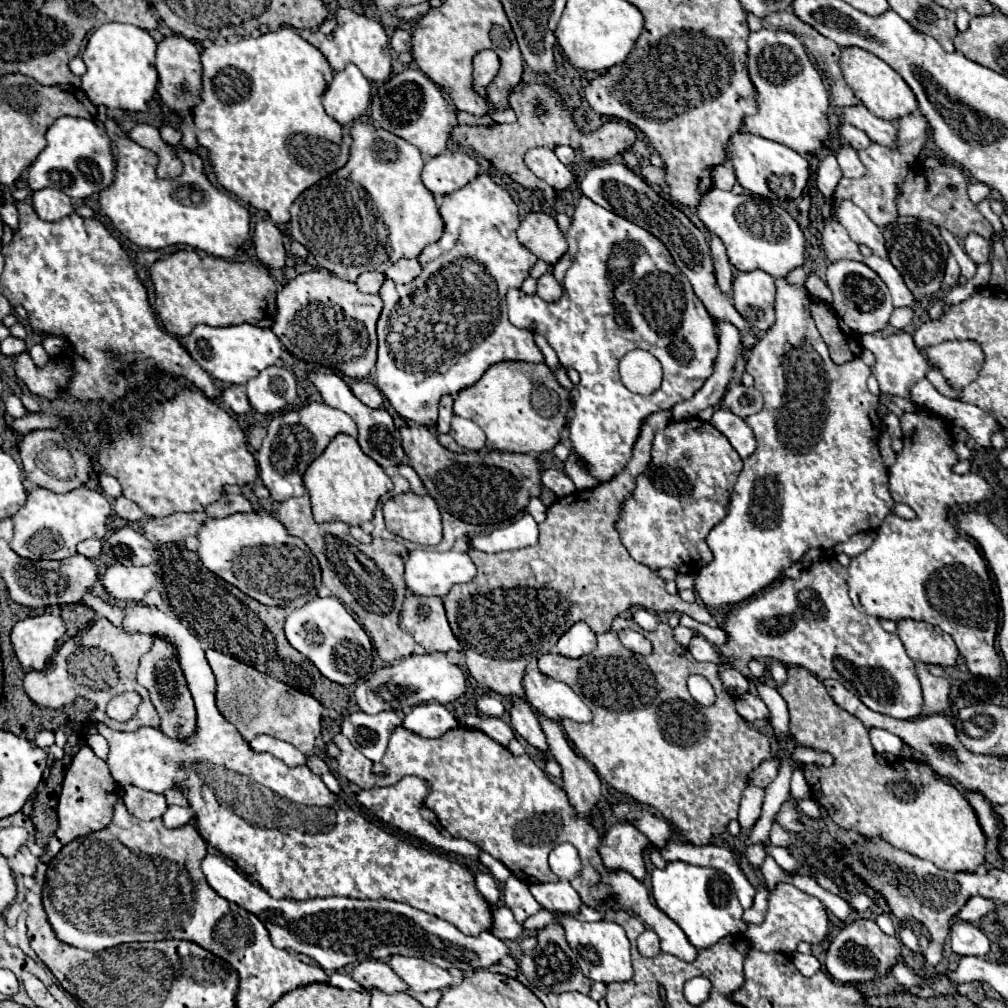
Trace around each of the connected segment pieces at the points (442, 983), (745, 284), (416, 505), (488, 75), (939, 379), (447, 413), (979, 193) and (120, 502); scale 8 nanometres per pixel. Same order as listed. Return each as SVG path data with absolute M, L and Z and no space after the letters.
M392 956L390 968L408 984L412 992L428 992L442 990L452 986L452 976L448 970L426 962L424 958L408 958L408 956Z
M762 270L738 272L734 278L732 300L736 310L758 330L774 324L774 278Z
M412 490L410 492L404 492L404 494L398 494L398 496L392 496L388 502L384 502L384 522L386 522L386 528L410 542L418 542L418 544L426 544L426 546L436 546L440 544L442 540L442 516L440 516L440 510L436 506L436 502L432 500L430 494L414 494Z
M492 50L480 52L474 58L474 88L482 92L482 88L486 88L492 82L498 68L500 68L500 58L496 56L496 52Z
M931 369L927 372L926 378L930 380L933 386L940 392L943 396L950 399L958 399L958 393L956 390L952 389L947 385L944 377L937 369Z
M444 394L440 400L440 416L438 416L438 432L450 432L450 420L452 420L452 396Z
M976 182L976 184L970 184L970 186L968 186L968 194L970 194L970 200L972 200L974 204L978 204L978 202L982 202L984 198L988 198L988 196L992 194L992 188L988 188L988 186L982 184L982 182Z
M118 496L114 500L114 510L124 520L142 520L144 518L144 512L132 500L128 500L124 496Z

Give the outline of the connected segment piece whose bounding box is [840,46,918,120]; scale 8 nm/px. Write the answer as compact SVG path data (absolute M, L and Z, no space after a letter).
M850 46L850 48L842 48L842 56L840 56L840 68L844 74L846 84L852 88L854 96L874 114L880 116L884 120L898 120L900 116L912 114L914 110L918 110L916 104L916 96L914 92L908 88L908 84L902 80L902 76L892 70L884 60L880 60L878 56Z

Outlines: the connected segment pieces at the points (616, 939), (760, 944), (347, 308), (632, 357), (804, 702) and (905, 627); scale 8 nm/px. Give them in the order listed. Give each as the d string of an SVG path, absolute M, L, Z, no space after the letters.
M562 918L568 944L578 954L578 964L586 972L586 976L594 982L628 982L634 976L634 968L630 962L630 942L626 932L616 922L600 920L600 922L578 922L574 918Z
M778 882L770 894L764 922L750 924L748 932L746 932L746 940L750 942L752 948L762 950L762 952L792 954L792 952L796 952L796 946L802 940L808 944L820 944L828 934L828 926L830 926L828 910L818 898L794 888L792 884Z
M320 268L306 274L298 274L292 282L288 282L276 298L276 318L272 330L280 336L282 344L306 362L318 362L322 366L332 368L334 372L342 372L350 378L368 378L370 370L376 364L376 322L382 312L382 298L378 294L364 294L358 290L354 282L342 280L332 272Z
M632 350L620 360L622 384L636 394L652 394L660 388L662 366L646 350Z
M790 666L788 680L776 686L776 690L788 704L790 732L794 734L794 738L800 744L810 746L814 750L830 752L836 760L834 766L830 768L806 768L804 776L812 788L812 798L820 806L836 808L832 820L840 828L858 832L864 838L880 838L890 846L904 850L916 858L930 860L940 870L974 872L984 862L986 836L980 824L976 824L976 814L972 812L972 806L968 804L968 800L964 800L964 796L960 796L960 792L956 792L956 788L944 784L942 780L936 780L930 768L924 768L924 764L916 764L912 760L898 760L896 764L878 764L870 744L869 730L856 716L840 708L828 694L822 680L816 678L812 672L808 672L806 668Z
M900 620L898 636L914 662L938 664L938 666L954 666L958 660L958 648L950 634L928 622L916 620Z

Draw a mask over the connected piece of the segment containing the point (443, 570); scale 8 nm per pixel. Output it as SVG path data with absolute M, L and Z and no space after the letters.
M414 550L406 562L406 588L422 596L440 596L444 598L454 584L470 582L476 576L476 564L470 558L470 550L458 552L436 552L436 550Z

